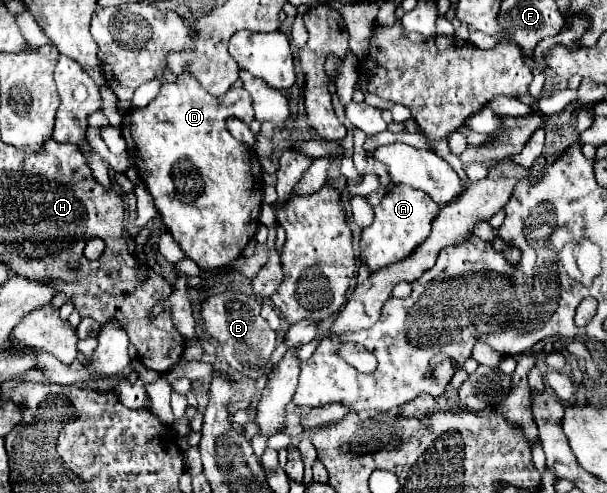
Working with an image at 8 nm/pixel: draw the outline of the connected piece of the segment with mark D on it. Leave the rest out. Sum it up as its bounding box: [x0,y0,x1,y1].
[121,74,263,272]

